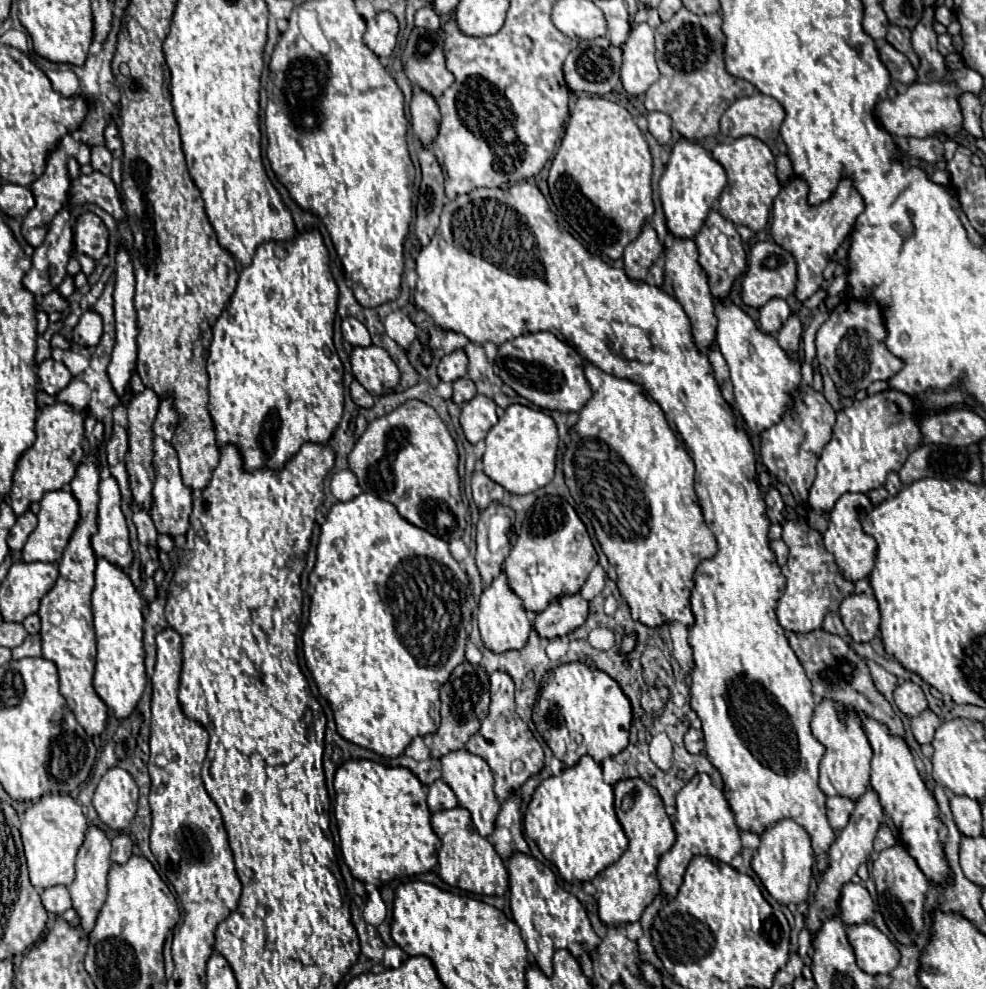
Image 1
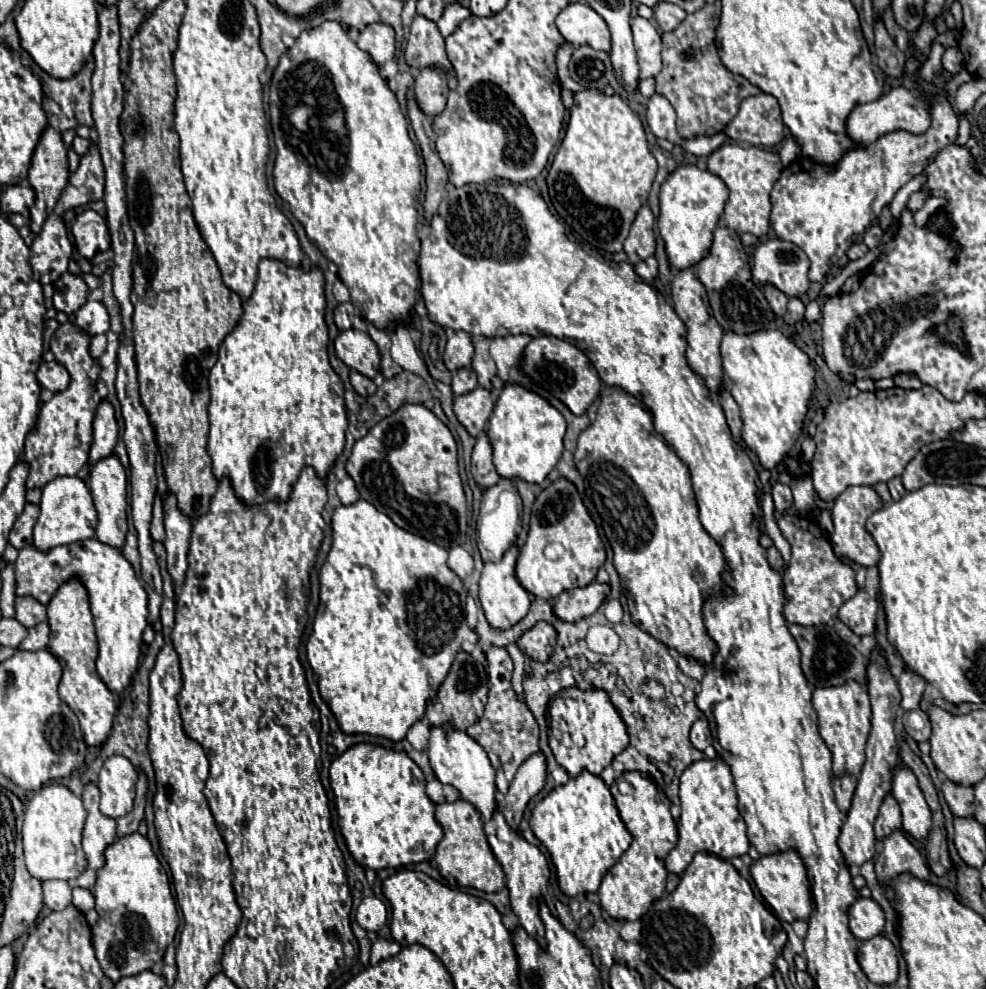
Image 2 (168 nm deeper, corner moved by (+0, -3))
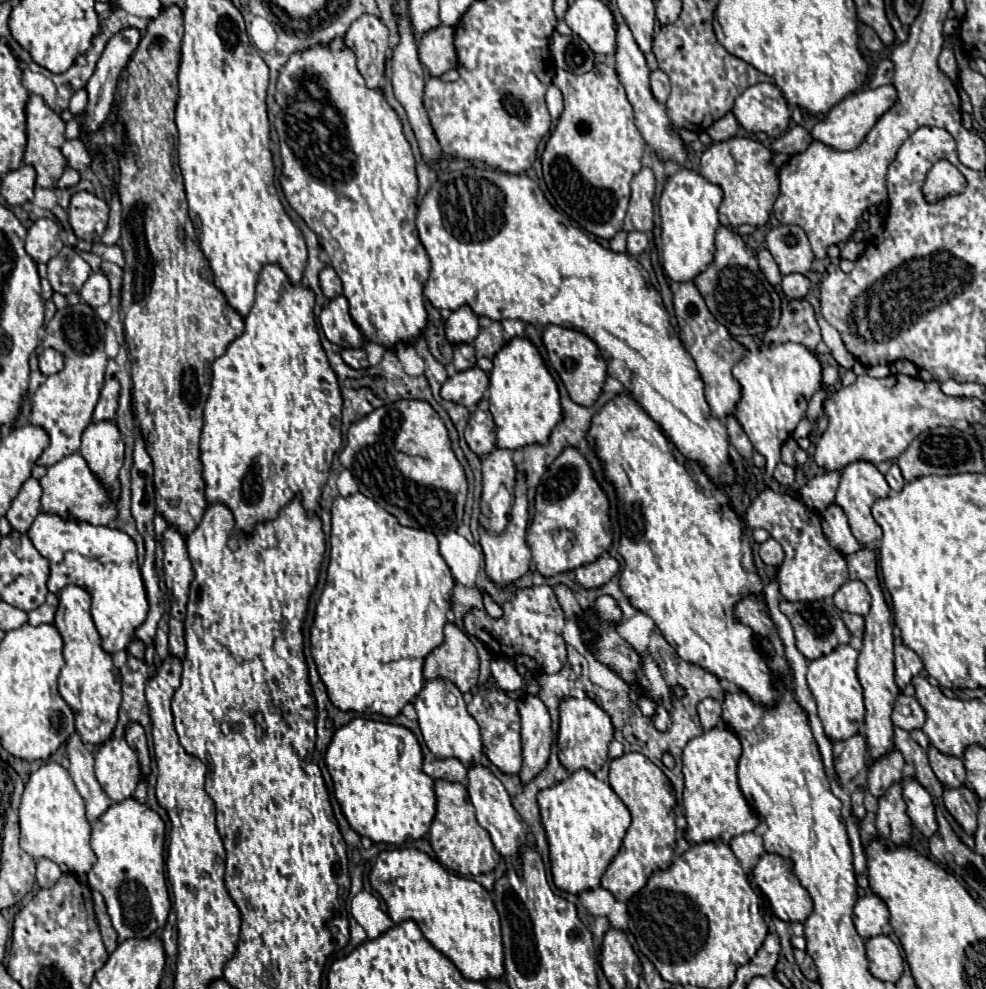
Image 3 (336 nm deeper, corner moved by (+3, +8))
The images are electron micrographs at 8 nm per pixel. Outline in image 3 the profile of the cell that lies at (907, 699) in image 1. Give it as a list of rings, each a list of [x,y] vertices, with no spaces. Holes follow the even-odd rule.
[[[903,643],[895,645],[895,683],[903,689],[905,685],[911,683],[911,679],[915,675],[919,675],[919,671],[923,669],[923,663],[919,659],[919,655],[905,647]]]

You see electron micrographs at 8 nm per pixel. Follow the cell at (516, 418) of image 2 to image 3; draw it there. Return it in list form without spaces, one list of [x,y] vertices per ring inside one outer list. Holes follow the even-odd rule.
[[[513,337],[507,341],[499,353],[493,357],[493,371],[489,373],[491,385],[489,385],[489,403],[491,413],[495,419],[495,433],[497,433],[497,445],[501,449],[517,449],[531,443],[547,443],[549,433],[553,427],[561,421],[561,403],[559,403],[559,389],[551,373],[547,371],[537,347],[525,337]]]

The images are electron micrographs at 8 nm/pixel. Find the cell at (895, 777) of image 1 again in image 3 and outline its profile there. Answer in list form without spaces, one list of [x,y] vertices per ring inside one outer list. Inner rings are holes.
[[[915,777],[903,779],[903,799],[907,803],[907,815],[911,817],[913,825],[925,837],[931,837],[937,829],[935,807],[933,807],[931,795],[917,783]]]

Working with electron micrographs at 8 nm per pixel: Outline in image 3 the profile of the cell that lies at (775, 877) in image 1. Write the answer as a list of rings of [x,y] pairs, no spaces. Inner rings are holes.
[[[763,853],[755,867],[755,881],[771,903],[773,915],[781,921],[803,923],[811,915],[811,895],[793,875],[789,859],[773,853]]]

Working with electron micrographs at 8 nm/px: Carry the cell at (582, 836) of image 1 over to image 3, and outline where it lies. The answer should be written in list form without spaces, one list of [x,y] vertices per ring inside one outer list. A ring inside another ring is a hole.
[[[581,769],[565,781],[539,791],[537,801],[541,809],[541,823],[547,831],[551,873],[557,889],[573,895],[597,889],[601,875],[617,855],[631,823],[625,803],[617,797],[609,783],[599,781],[587,769]]]

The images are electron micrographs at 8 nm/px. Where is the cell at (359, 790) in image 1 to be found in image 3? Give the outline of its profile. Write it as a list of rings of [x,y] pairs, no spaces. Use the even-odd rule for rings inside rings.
[[[355,717],[335,731],[325,763],[333,777],[335,797],[359,835],[375,843],[403,845],[429,831],[435,817],[433,779],[423,773],[419,741],[407,727]]]

